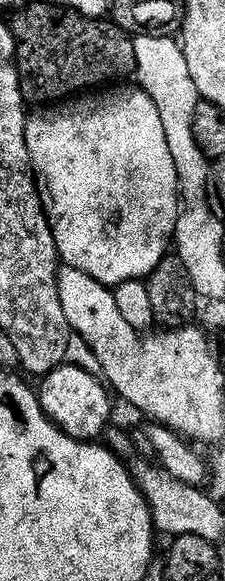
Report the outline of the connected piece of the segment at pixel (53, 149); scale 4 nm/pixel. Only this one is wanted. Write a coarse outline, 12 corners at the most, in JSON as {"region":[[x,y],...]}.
{"region":[[141,87],[36,108],[60,262],[151,276],[181,212]]}

